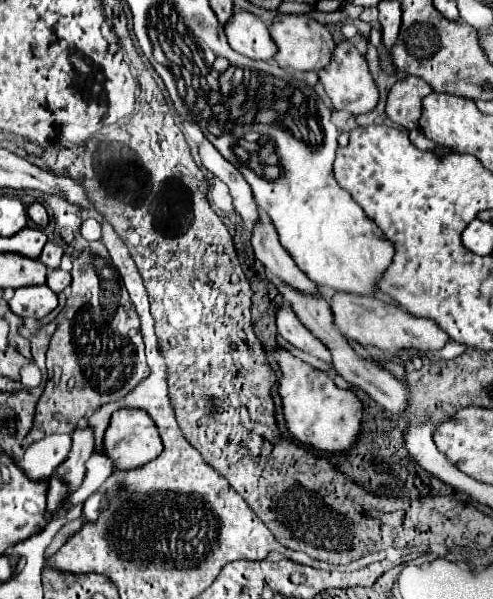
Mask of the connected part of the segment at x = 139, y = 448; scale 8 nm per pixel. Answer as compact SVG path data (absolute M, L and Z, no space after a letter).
M118 409L112 419L110 425L106 429L104 435L104 449L102 453L112 459L114 469L138 469L146 463L150 463L152 459L156 459L156 455L162 451L162 441L158 435L158 429L154 427L154 421L150 419L150 415L146 415L144 411L136 411L136 409Z

